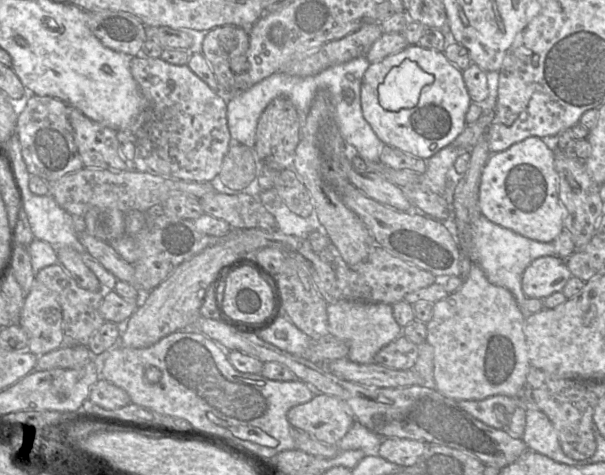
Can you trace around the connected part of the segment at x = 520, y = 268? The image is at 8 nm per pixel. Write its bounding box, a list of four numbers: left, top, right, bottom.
[469,215,556,319]

